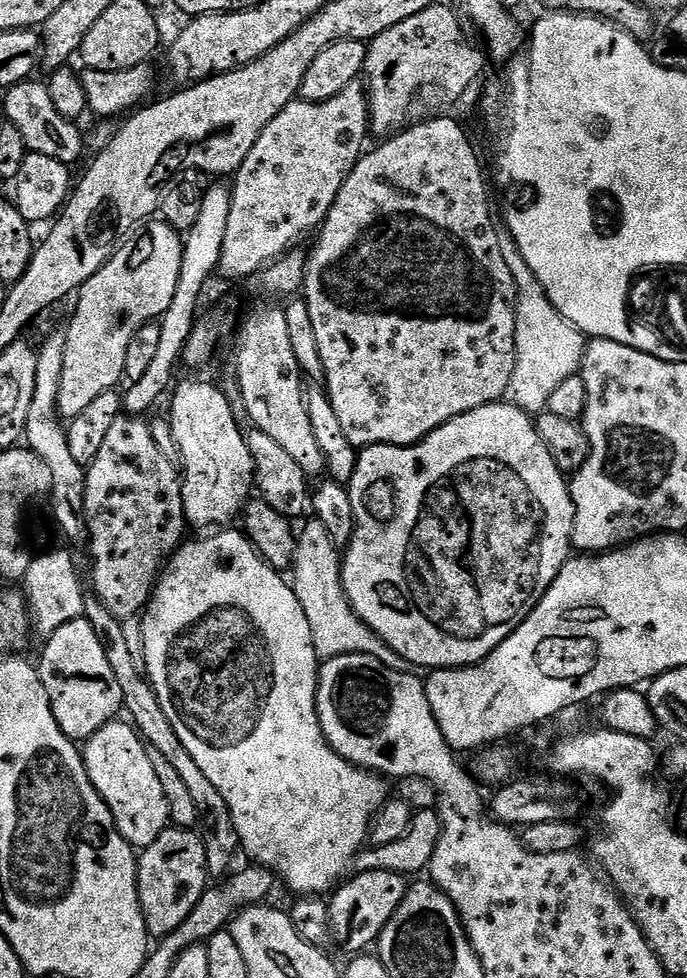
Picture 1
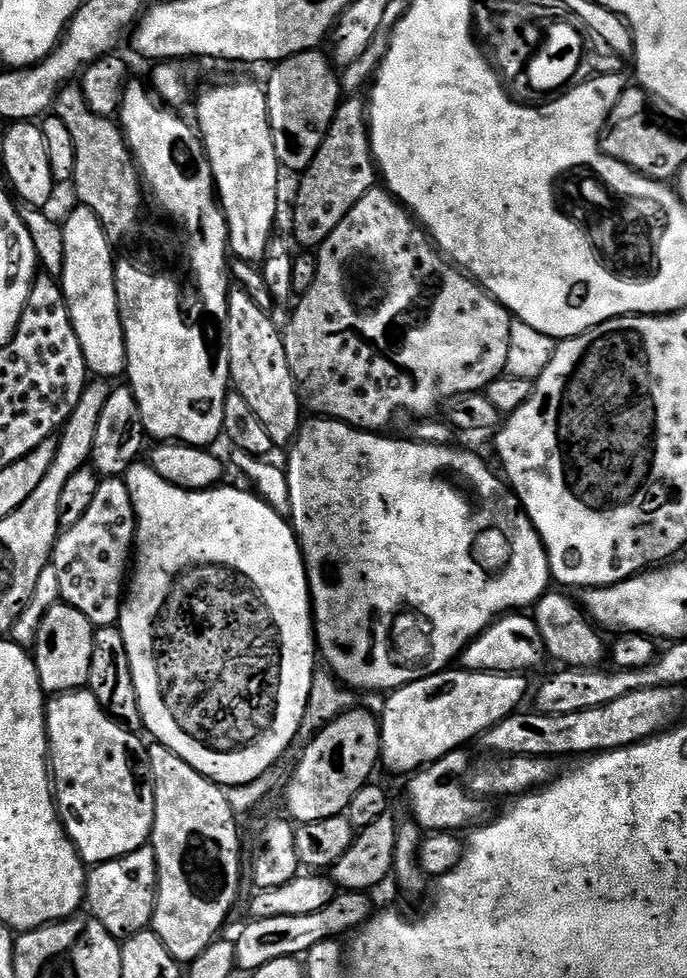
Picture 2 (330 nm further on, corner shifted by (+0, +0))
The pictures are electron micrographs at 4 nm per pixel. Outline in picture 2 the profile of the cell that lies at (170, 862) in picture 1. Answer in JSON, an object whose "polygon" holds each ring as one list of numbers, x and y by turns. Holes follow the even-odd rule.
{"polygon":[[145,846,117,860,95,865,86,876,86,908,102,922,111,936,123,942,151,925,156,909,156,885,160,883,158,862,151,846]]}

